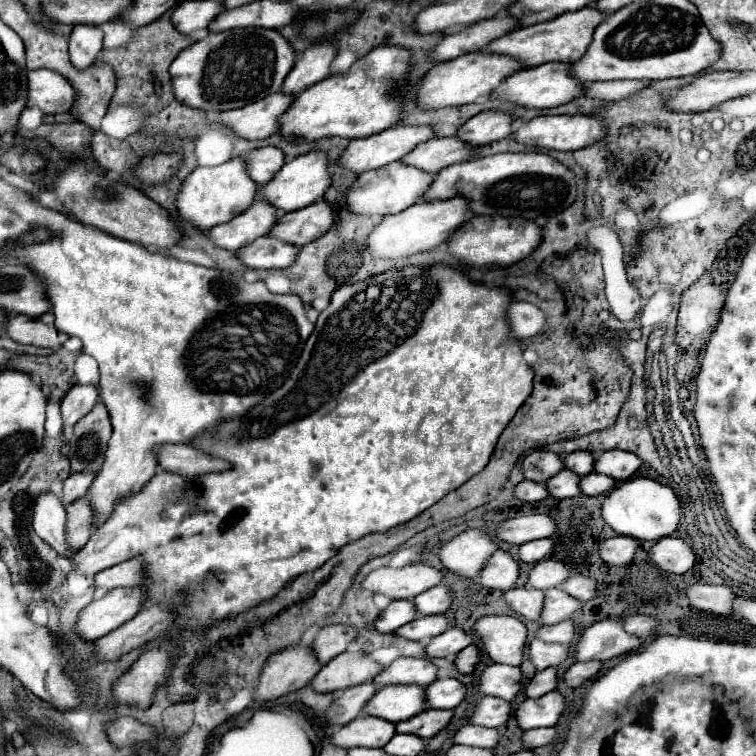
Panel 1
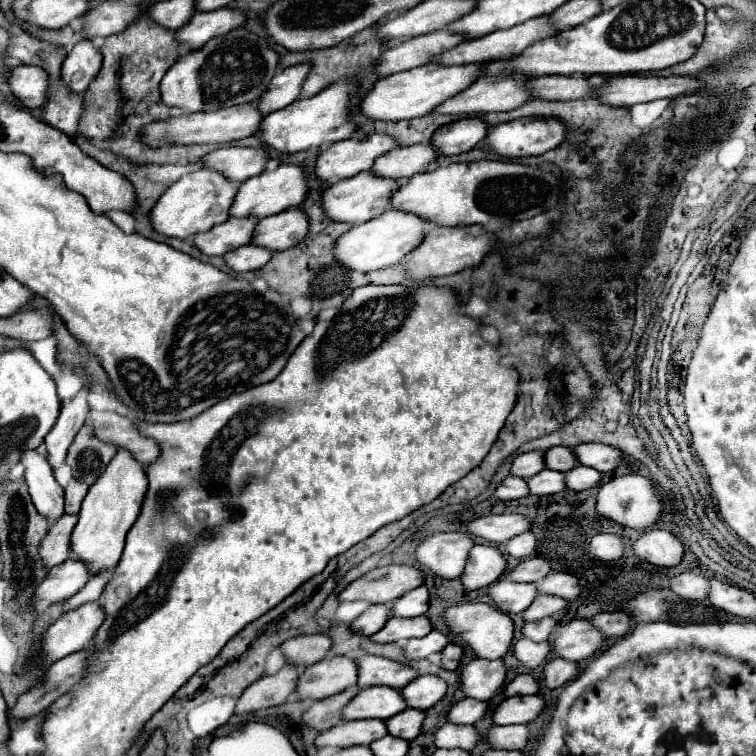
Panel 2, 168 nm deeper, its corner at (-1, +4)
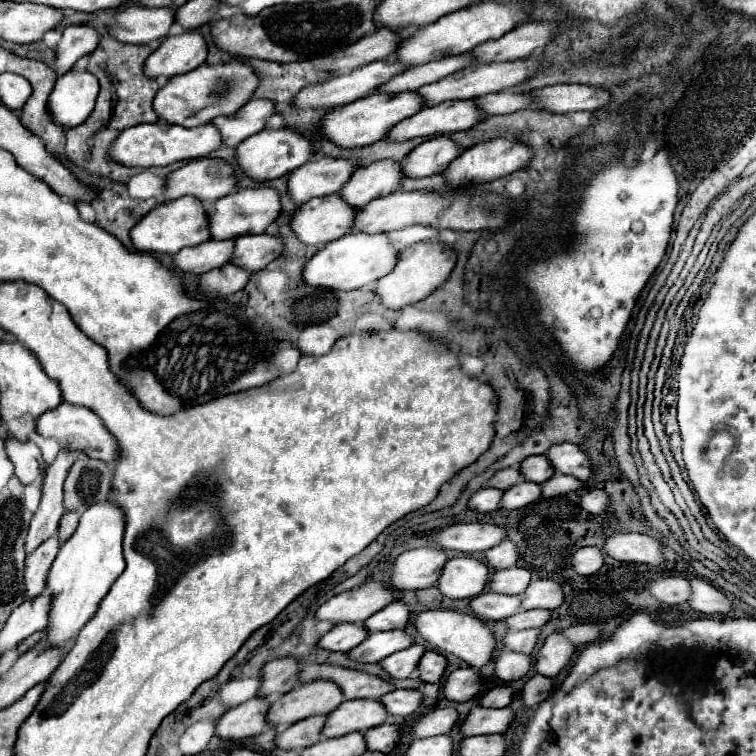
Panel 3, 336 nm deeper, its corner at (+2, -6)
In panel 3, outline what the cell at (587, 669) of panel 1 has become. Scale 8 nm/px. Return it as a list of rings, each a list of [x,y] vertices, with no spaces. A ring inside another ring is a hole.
[[[536,673],[532,679],[528,679],[528,683],[522,689],[522,703],[532,707],[532,705],[546,701],[550,697],[550,693],[554,691],[554,685],[556,685],[554,679]]]

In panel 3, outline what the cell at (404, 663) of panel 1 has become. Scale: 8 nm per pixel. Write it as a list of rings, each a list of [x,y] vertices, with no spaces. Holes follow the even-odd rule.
[[[304,665],[300,671],[300,683],[314,679],[330,679],[338,683],[346,699],[380,699],[388,691],[396,689],[390,681],[342,665]]]

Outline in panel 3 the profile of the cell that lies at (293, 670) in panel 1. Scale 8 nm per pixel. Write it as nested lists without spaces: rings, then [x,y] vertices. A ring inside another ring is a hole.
[[[256,695],[242,705],[228,709],[216,725],[216,735],[222,739],[244,739],[262,733],[266,729],[268,707],[270,701]]]

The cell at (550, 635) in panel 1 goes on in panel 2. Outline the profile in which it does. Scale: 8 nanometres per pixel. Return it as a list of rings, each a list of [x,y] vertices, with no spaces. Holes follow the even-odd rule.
[[[545,617],[543,621],[525,623],[523,629],[521,629],[521,633],[523,633],[523,637],[527,637],[531,641],[547,641],[549,635],[551,635],[551,631],[553,631],[553,627],[555,627],[555,623],[557,621],[553,617]]]

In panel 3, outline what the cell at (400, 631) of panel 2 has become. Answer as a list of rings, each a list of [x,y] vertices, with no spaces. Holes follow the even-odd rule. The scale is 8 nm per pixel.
[[[378,631],[370,633],[366,641],[362,641],[358,647],[354,647],[348,655],[354,661],[362,663],[378,663],[384,657],[408,649],[414,643],[414,639],[406,631]]]

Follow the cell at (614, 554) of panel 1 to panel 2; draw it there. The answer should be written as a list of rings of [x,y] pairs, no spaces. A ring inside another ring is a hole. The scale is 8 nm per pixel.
[[[595,535],[589,543],[589,549],[601,561],[615,561],[623,555],[623,545],[617,535]]]

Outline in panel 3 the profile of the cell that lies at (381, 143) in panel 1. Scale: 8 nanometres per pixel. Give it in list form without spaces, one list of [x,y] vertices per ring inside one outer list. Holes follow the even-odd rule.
[[[320,155],[288,175],[290,197],[296,205],[302,205],[312,197],[338,193],[358,167],[358,159],[332,159]]]

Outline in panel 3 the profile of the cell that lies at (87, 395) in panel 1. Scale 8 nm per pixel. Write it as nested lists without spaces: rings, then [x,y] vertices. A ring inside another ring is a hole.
[[[60,449],[56,459],[46,467],[42,501],[30,523],[30,531],[28,531],[28,539],[26,539],[26,553],[34,551],[48,537],[56,535],[58,521],[64,515],[62,485],[64,485],[64,479],[68,475],[68,469],[72,463],[74,463],[74,453],[70,449]]]

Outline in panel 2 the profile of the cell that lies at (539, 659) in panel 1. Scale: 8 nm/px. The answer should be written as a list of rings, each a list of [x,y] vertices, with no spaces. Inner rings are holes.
[[[521,637],[515,645],[513,645],[513,655],[517,657],[519,665],[527,667],[527,669],[533,669],[533,667],[539,667],[543,665],[549,655],[551,655],[551,647],[549,643],[535,643],[531,639],[525,639]]]

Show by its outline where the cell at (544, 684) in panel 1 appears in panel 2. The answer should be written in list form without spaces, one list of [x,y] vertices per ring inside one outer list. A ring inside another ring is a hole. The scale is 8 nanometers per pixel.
[[[517,675],[511,683],[503,687],[505,697],[513,695],[535,695],[539,691],[539,683],[531,675]]]

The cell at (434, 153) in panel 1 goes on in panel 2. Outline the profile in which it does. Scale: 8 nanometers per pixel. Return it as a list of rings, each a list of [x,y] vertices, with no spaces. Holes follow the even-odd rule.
[[[419,143],[411,147],[395,147],[383,157],[377,157],[371,171],[379,177],[403,179],[415,173],[423,173],[437,159],[437,153],[431,143]]]

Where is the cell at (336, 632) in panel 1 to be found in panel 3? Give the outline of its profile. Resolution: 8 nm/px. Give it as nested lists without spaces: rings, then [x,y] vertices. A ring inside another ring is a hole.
[[[280,657],[262,667],[264,685],[258,695],[274,697],[288,693],[292,687],[298,685],[300,679],[300,661],[296,657]]]

